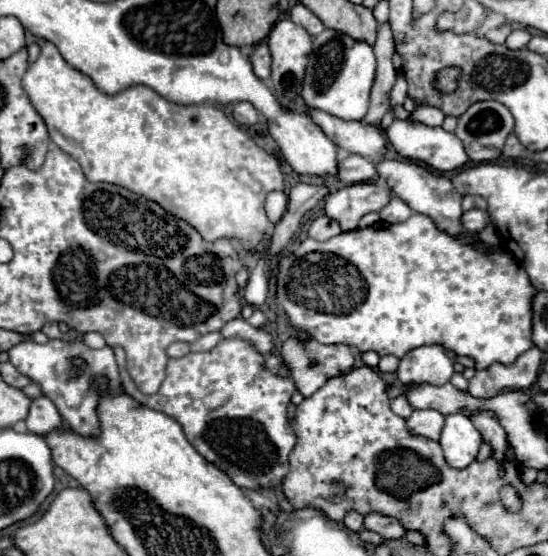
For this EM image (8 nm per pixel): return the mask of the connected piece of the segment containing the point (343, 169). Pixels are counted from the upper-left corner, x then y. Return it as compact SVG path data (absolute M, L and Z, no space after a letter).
M350 155L338 163L338 179L348 183L368 183L376 179L376 167L366 157Z

